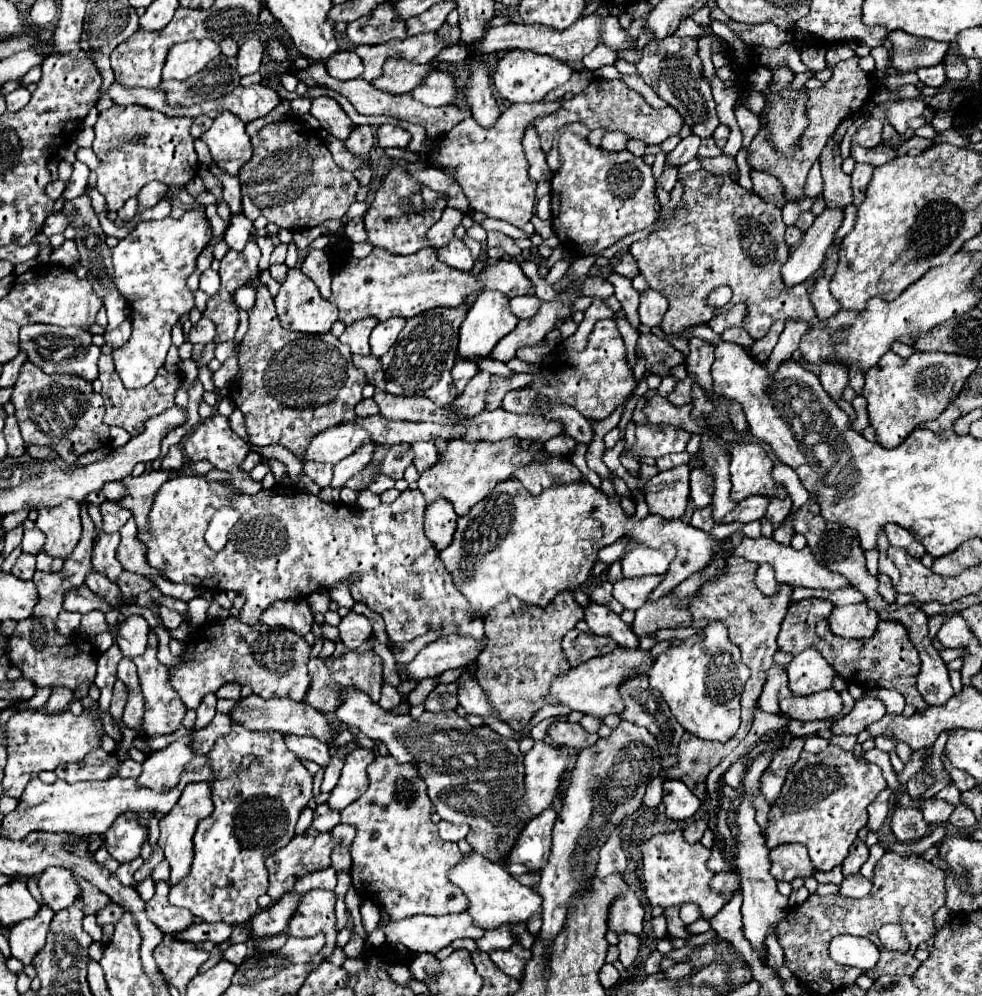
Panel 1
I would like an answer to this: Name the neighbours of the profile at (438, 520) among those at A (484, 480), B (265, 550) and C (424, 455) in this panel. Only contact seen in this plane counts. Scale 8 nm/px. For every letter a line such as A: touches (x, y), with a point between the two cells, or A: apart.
A: touches (449, 502)
B: touches (424, 532)
C: apart

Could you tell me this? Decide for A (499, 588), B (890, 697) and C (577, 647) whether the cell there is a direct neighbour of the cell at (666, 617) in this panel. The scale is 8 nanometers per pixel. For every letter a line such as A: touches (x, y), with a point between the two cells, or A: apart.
A: touches (658, 599)
B: apart
C: apart

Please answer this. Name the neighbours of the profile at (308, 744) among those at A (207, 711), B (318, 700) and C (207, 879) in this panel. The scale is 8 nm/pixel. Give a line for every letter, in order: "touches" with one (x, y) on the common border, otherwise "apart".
A: apart
B: apart
C: touches (290, 749)

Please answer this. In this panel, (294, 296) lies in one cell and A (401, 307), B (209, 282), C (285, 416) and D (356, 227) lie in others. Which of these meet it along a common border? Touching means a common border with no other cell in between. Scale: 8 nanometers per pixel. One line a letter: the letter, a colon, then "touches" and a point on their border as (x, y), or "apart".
A: touches (335, 308)
B: apart
C: touches (289, 329)
D: apart

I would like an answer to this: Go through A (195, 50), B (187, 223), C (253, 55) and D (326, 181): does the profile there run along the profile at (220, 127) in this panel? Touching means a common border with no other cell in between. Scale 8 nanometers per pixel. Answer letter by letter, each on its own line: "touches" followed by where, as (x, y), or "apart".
A: apart
B: apart
C: apart
D: touches (250, 156)

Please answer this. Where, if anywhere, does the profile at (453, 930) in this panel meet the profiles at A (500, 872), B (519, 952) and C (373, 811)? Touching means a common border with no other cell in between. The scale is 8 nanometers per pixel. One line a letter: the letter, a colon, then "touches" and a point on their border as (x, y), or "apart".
A: touches (473, 921)
B: apart
C: touches (428, 914)

